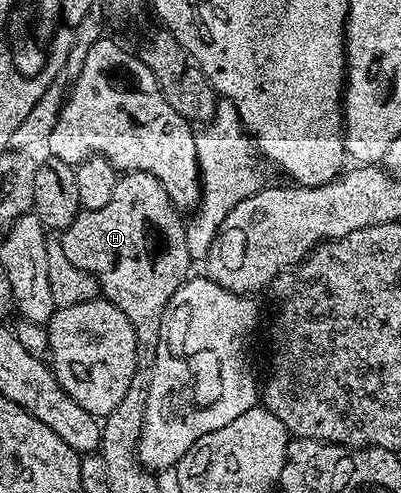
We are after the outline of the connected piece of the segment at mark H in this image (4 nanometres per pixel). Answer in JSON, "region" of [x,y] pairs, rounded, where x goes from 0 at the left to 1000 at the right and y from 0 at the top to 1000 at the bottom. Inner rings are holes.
{"region":[[[312,349],[294,359],[287,389],[277,389],[277,406],[267,406],[259,422],[204,426],[187,438],[187,446],[177,446],[172,460],[147,475],[157,519],[167,519],[167,527],[177,527],[187,544],[224,556],[242,572],[262,611],[287,617],[287,625],[297,625],[297,633],[307,633],[307,641],[327,649],[327,665],[337,665],[342,744],[337,763],[327,771],[327,787],[317,787],[307,811],[297,811],[297,819],[287,819],[284,832],[249,858],[247,919],[252,931],[277,949],[322,945],[342,929],[342,903],[352,899],[377,763],[397,706],[401,643],[411,637],[426,600],[436,600],[436,592],[476,556],[471,550],[476,525],[461,485],[464,452],[456,442],[451,450],[449,440],[454,442],[454,436],[416,398],[416,381],[406,381],[406,373],[387,365],[387,357],[367,349]]]}

